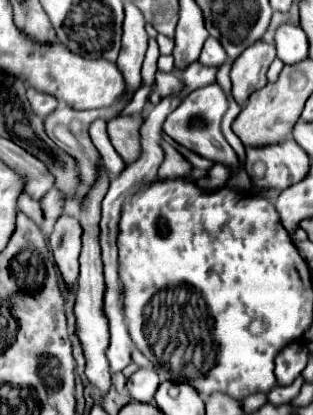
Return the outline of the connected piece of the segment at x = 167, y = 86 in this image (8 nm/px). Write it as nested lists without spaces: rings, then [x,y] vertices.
[[[156,73],[156,91],[160,93],[160,97],[170,97],[170,95],[178,95],[182,93],[184,83],[180,81],[180,77],[176,73]]]

